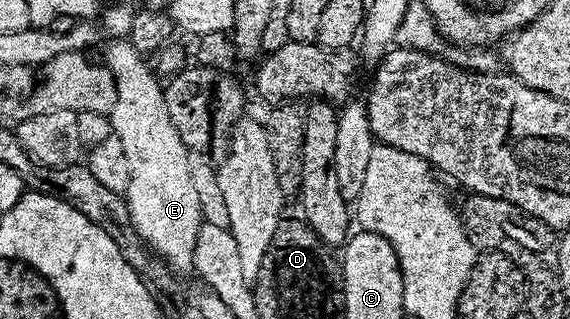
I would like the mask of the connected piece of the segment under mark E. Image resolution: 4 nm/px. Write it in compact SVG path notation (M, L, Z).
M126 38L115 39L109 46L110 57L104 64L114 75L118 101L108 115L112 132L120 139L128 158L130 181L124 197L131 222L142 243L163 263L175 273L190 272L194 267L196 238L204 221L196 186L192 186L187 141L176 130L168 114L163 85L158 85L157 78L142 61L143 53L137 52Z

